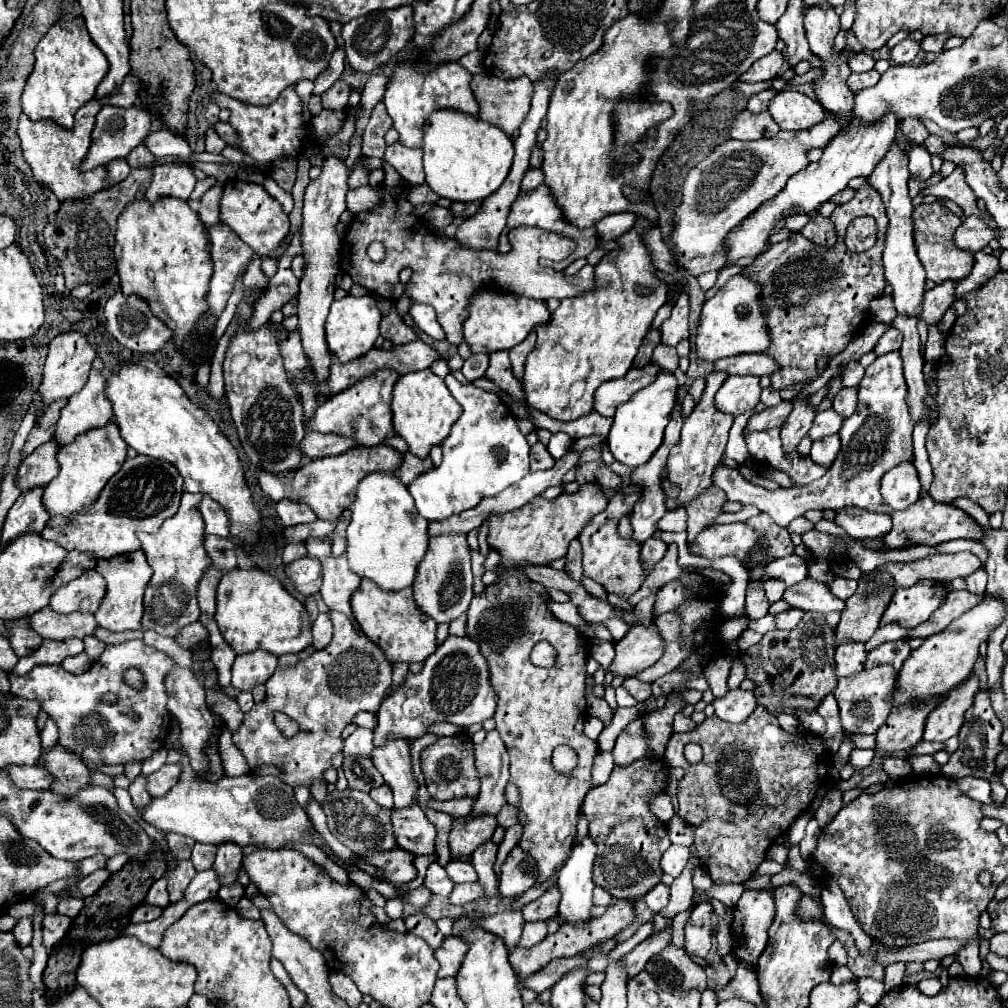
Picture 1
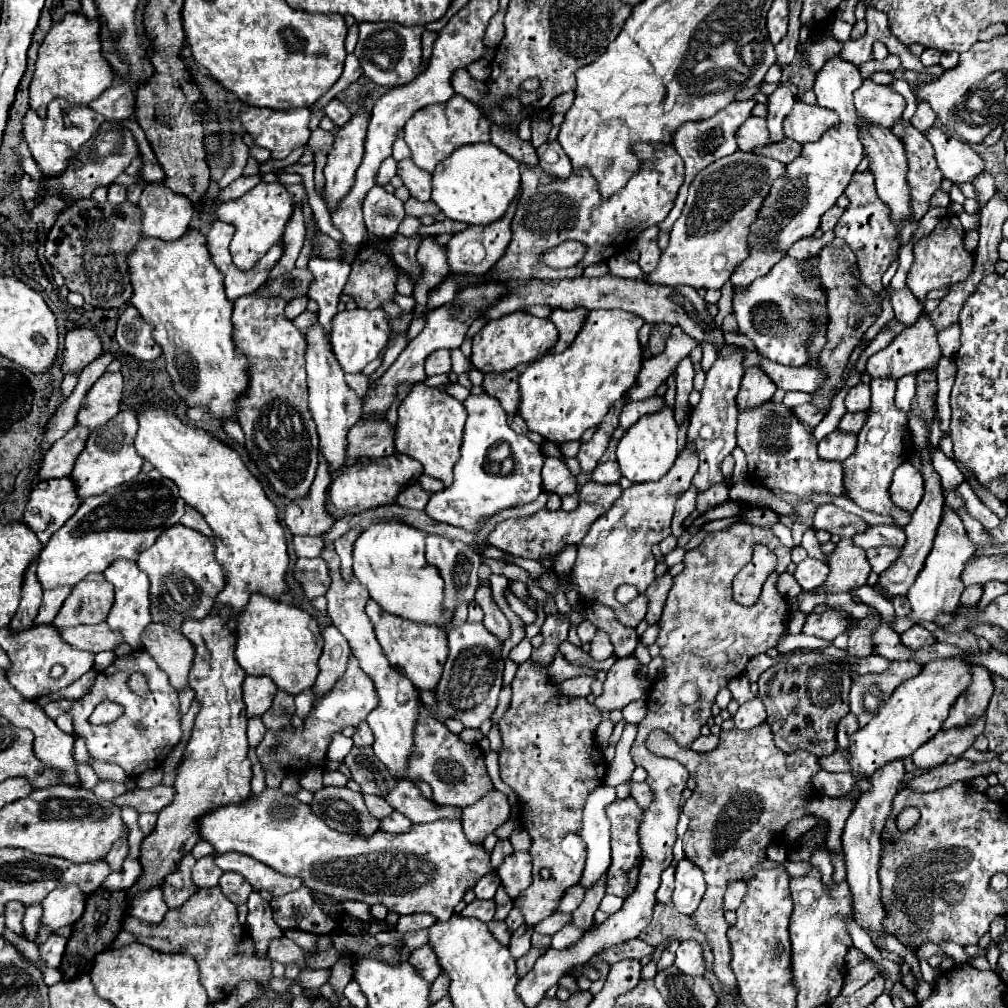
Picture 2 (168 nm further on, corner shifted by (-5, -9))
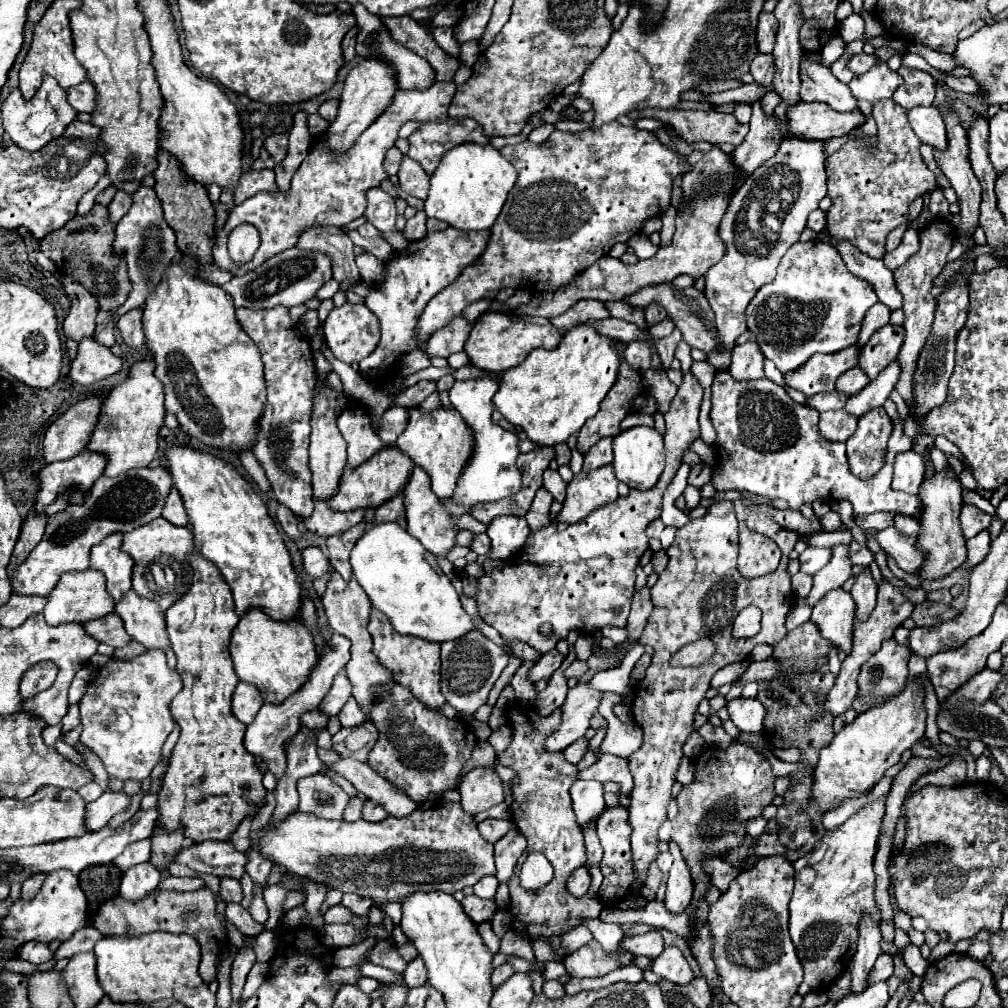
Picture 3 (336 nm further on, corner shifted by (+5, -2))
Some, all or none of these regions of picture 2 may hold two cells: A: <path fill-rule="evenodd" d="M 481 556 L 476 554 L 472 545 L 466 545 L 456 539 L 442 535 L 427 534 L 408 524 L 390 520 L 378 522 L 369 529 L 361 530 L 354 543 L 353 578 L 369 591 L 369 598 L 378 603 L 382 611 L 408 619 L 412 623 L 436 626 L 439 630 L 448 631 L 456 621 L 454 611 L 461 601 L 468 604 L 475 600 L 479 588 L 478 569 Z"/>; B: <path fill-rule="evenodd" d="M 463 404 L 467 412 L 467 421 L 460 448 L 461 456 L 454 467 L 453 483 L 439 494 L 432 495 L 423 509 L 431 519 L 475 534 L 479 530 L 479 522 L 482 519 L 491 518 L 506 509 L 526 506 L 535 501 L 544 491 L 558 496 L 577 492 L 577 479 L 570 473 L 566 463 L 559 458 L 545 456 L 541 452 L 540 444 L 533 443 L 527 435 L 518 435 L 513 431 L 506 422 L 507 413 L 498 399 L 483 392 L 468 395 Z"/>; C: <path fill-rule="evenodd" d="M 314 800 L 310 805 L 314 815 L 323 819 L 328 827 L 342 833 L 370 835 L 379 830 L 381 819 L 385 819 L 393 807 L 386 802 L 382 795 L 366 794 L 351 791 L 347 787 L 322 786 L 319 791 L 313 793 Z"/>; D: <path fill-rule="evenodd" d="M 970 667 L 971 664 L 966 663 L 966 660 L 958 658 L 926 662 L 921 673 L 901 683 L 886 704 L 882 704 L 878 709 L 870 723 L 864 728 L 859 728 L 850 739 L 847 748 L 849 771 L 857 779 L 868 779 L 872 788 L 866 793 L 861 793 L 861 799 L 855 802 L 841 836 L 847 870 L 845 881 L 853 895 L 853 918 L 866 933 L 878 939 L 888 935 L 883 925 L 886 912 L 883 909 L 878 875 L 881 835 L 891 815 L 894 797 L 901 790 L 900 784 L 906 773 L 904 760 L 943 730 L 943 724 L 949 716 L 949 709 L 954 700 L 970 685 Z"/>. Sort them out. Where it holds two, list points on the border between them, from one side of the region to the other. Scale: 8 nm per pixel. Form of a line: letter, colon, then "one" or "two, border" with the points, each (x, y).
A: two, border (427, 534), (424, 539), (424, 555), (437, 569), (444, 583), (442, 603), (453, 612)
B: two, border (545, 456), (540, 471), (542, 488), (544, 490)
C: two, border (363, 795), (367, 811), (372, 817), (379, 820)
D: two, border (903, 760), (897, 759), (887, 763), (869, 780)

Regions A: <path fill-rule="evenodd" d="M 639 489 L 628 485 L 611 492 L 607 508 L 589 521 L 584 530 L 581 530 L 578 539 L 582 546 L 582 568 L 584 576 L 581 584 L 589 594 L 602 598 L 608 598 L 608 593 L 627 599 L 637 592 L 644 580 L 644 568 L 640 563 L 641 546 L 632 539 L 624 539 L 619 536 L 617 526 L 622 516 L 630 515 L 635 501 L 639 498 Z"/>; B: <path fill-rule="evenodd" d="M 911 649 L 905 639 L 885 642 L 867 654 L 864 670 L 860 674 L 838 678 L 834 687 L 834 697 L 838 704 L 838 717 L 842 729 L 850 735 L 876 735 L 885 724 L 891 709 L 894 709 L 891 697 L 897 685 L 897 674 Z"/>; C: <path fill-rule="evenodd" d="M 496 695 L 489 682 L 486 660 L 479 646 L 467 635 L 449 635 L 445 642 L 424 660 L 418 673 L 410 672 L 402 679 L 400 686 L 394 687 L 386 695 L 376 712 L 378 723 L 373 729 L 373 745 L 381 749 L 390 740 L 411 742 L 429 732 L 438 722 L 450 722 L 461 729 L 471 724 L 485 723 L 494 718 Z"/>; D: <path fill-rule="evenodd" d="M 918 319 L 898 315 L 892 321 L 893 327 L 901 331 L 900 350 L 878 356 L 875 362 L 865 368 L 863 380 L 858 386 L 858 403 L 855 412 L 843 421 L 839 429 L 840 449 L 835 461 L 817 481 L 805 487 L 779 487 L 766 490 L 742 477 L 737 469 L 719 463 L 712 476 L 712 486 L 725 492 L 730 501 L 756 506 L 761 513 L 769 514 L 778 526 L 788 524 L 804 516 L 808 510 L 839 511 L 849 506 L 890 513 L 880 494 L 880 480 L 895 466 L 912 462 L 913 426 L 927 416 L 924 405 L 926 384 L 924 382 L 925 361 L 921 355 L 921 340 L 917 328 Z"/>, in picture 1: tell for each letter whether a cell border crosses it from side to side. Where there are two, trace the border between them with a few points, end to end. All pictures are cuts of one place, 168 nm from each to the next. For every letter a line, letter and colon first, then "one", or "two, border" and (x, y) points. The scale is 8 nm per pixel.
A: two, border (584, 576), (587, 575), (608, 592)
B: two, border (864, 669), (887, 664), (895, 675)
C: one
D: two, border (900, 350), (903, 377), (908, 391), (907, 405), (914, 423)

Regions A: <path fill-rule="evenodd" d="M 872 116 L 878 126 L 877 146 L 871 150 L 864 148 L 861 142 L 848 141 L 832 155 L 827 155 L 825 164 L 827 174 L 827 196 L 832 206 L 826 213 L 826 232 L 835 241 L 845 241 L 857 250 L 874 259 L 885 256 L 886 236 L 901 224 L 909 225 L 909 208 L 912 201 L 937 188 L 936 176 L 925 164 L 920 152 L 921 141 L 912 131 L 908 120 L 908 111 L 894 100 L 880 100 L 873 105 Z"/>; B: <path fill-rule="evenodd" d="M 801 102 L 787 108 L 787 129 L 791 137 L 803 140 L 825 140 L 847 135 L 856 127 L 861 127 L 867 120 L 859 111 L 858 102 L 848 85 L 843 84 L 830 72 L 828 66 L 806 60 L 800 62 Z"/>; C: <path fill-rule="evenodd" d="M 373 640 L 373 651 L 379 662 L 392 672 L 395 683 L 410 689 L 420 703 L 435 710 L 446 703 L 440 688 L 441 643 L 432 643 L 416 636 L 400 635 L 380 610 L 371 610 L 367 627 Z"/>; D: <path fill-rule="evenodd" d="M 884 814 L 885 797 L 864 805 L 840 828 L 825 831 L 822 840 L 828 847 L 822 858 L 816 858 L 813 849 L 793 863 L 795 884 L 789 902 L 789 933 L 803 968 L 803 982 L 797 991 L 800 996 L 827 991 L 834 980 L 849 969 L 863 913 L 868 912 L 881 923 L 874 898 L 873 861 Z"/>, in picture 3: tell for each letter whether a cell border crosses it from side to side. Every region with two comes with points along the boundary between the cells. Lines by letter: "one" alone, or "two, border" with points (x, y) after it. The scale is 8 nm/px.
A: one
B: two, border (801, 100), (821, 101), (837, 111), (858, 110)
C: one
D: one

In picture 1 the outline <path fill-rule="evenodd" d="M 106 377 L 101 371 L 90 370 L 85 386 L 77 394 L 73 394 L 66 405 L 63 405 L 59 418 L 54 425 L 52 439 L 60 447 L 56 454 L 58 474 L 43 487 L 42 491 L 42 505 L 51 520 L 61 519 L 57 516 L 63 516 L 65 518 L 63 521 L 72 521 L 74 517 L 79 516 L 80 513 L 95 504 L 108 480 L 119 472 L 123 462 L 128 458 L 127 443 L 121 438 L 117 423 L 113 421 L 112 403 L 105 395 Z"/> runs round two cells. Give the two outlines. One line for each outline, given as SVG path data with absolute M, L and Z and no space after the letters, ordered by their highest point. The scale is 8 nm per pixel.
M90 370L83 389L63 405L52 434L58 447L69 445L77 436L113 421L112 403L105 395L106 377L101 371Z
M117 423L89 430L57 451L58 474L43 487L42 505L51 520L72 521L97 502L109 479L119 472L127 457L127 443L121 438Z

